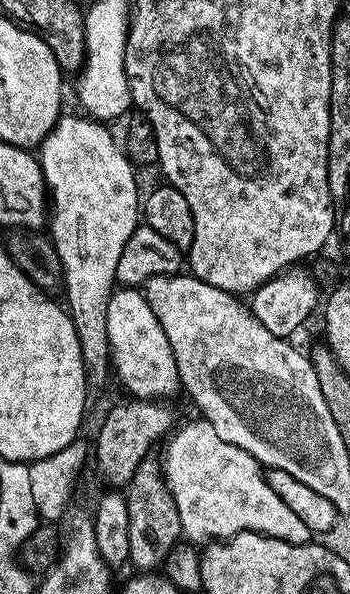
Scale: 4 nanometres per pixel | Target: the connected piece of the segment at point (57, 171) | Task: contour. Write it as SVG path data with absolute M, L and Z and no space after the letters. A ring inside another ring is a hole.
M69 114L62 115L61 119L57 121L56 126L47 134L45 141L39 146L39 159L41 162L41 169L43 170L43 178L45 179L47 196L51 201L51 219L48 221L47 228L51 233L51 239L55 246L55 250L59 254L61 275L63 277L63 293L65 292L66 300L64 300L64 303L67 305L69 317L73 319L75 334L79 334L79 346L83 354L85 374L88 383L93 385L101 384L108 376L111 376L111 357L109 355L109 339L107 338L107 302L111 298L113 289L117 284L117 267L119 266L119 258L123 254L123 246L127 246L127 238L131 238L131 234L139 227L139 196L137 200L136 176L138 173L135 171L135 165L133 165L129 157L125 155L120 144L117 143L114 133L110 131L104 123L98 122L88 115L80 115L81 116L69 116Z

